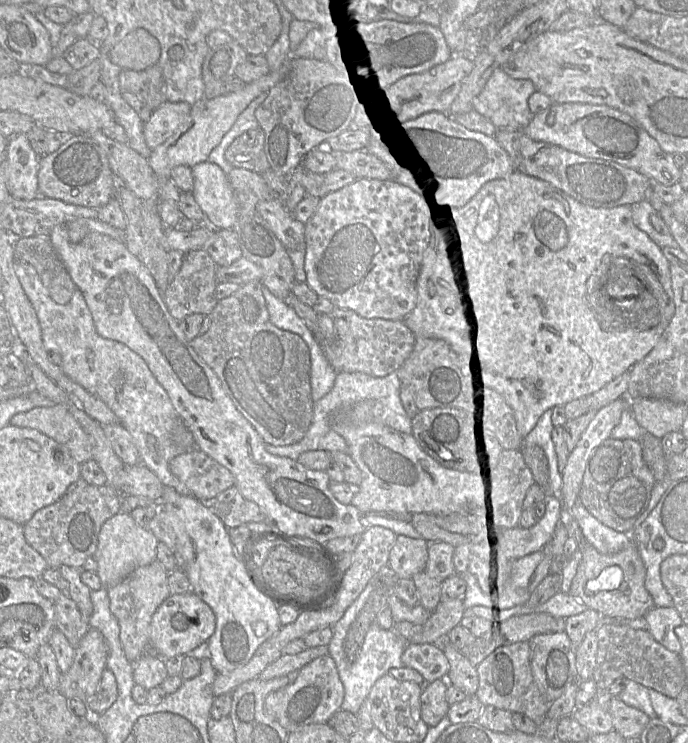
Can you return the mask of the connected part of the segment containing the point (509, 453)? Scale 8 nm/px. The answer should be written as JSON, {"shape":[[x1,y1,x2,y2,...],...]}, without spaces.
{"shape":[[502,449,496,465,487,473,487,494,483,500,483,512,503,527,518,526,523,500,534,483,531,470,526,465,520,450]]}

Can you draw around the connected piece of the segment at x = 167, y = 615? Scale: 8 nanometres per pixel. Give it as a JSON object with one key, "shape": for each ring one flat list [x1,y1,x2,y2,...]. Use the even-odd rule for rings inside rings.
{"shape":[[192,591,184,594,171,594,152,616,150,645,163,659,186,655,209,640,215,631,215,624,216,617,212,609]]}

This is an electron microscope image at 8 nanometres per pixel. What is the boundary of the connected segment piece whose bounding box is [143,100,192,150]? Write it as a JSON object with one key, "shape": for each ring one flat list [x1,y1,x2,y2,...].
{"shape":[[164,102,144,122,143,133,150,150,164,143,188,119,192,106,186,102]]}

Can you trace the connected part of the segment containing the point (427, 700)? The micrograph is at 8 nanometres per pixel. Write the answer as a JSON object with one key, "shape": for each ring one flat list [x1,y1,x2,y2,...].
{"shape":[[446,678,437,679,423,686,420,694,421,719,428,727,437,725,447,716,450,705,446,701]]}

